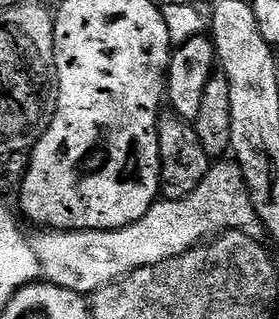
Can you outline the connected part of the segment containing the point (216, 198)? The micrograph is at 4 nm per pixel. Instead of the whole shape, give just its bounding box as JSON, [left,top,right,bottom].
[32,162,260,294]

